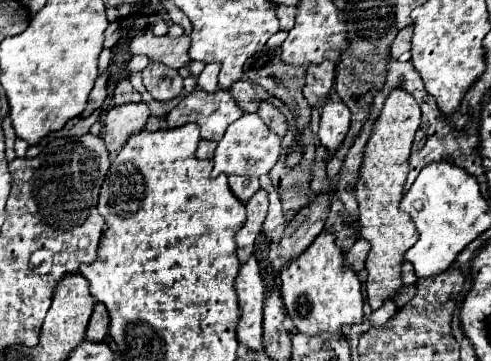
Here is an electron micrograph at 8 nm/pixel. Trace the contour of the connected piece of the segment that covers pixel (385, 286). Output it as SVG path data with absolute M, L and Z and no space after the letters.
M395 88L375 122L373 134L365 148L361 178L357 182L357 200L359 200L359 224L363 226L361 238L371 242L371 252L365 262L365 268L369 272L367 276L367 298L371 308L379 308L385 304L385 300L393 300L397 292L403 288L401 280L401 264L403 254L415 244L415 238L419 238L419 232L415 230L415 224L411 222L409 214L399 210L399 202L403 200L403 186L409 174L409 154L413 136L421 124L421 110L419 104L411 94L407 94L401 88Z

